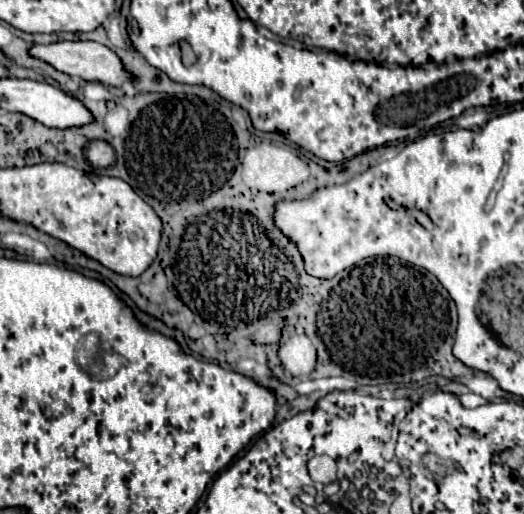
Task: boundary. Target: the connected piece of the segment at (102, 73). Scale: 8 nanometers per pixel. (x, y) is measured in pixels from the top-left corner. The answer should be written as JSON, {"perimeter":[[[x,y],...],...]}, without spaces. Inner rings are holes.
{"perimeter":[[[52,42],[52,44],[32,44],[28,48],[28,54],[54,66],[56,70],[64,72],[64,74],[70,74],[70,76],[80,76],[84,80],[98,80],[106,86],[122,86],[124,82],[128,82],[130,74],[124,70],[122,62],[118,60],[118,56],[98,44],[98,42]]]}

